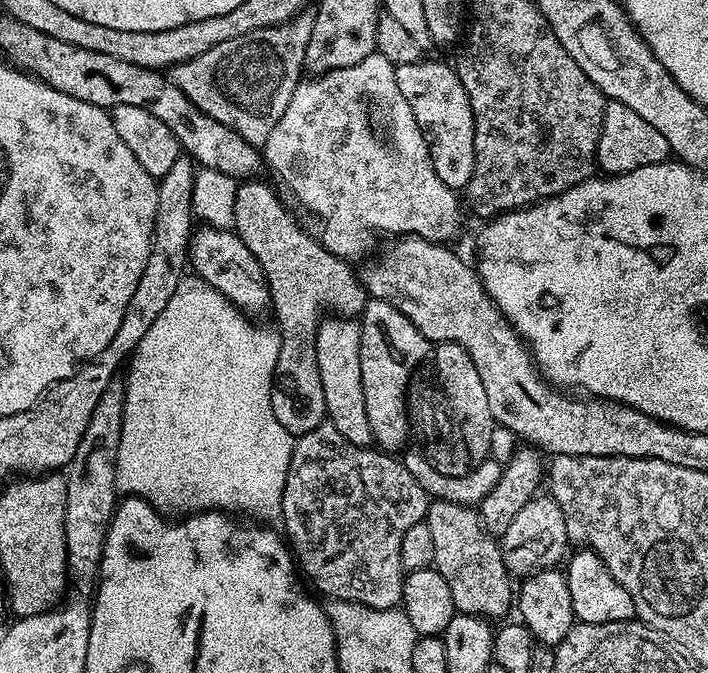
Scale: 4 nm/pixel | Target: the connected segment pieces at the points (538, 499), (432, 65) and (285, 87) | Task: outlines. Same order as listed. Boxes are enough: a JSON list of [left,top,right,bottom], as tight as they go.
[[499,494,570,578],[396,58,474,189],[170,10,314,146]]

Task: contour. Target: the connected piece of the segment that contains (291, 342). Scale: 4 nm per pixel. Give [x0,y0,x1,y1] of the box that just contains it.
[234,178,366,437]

